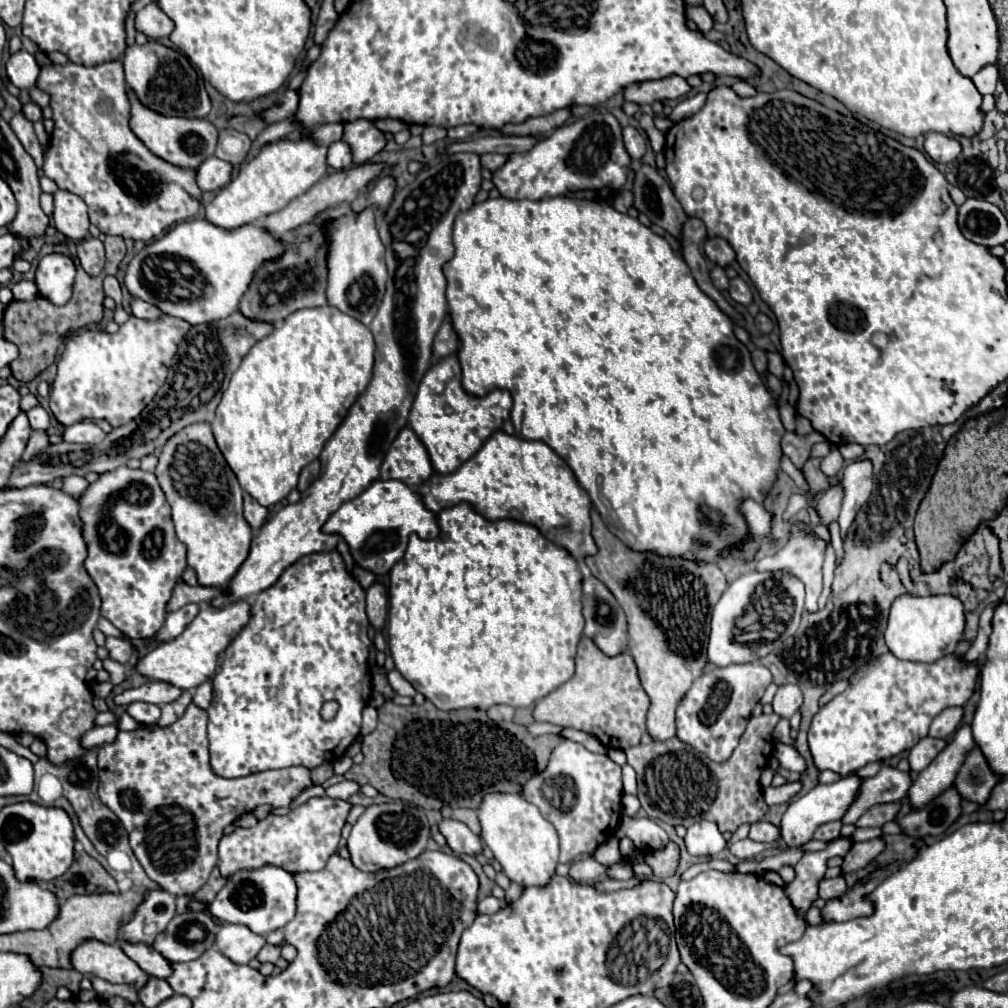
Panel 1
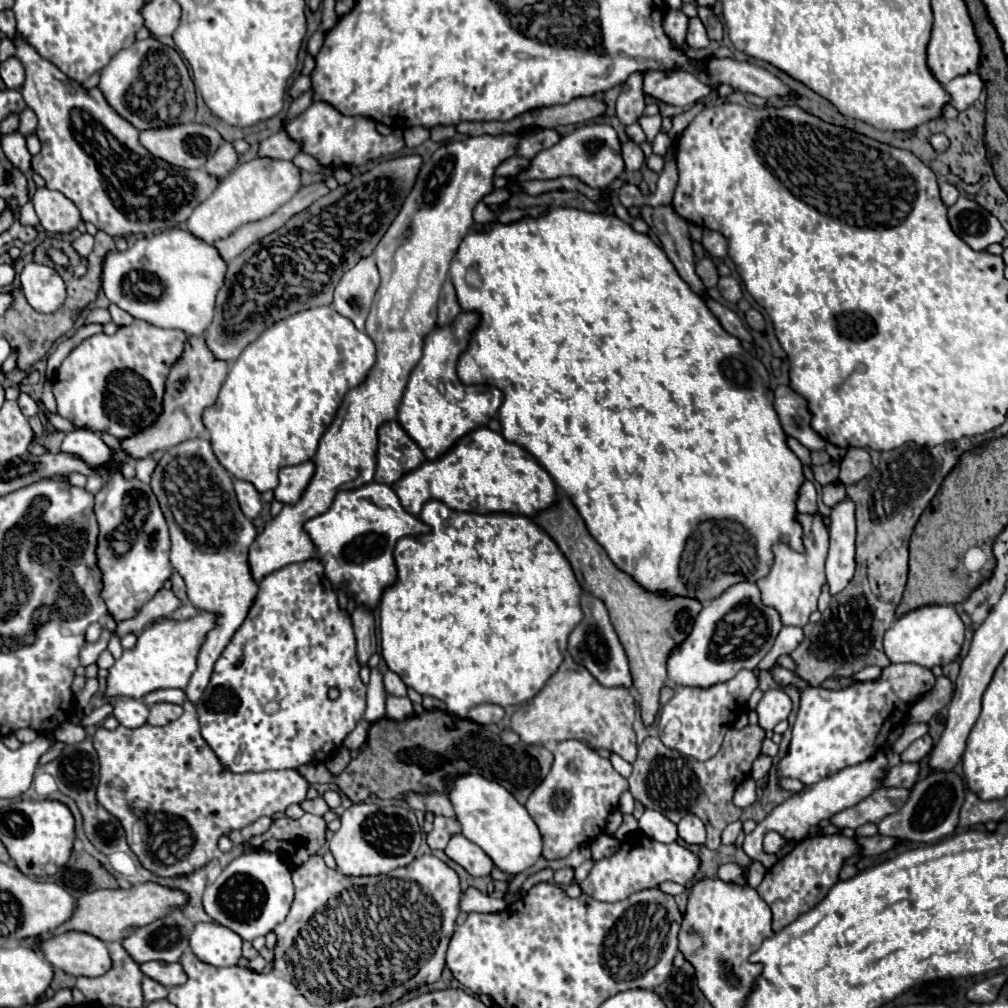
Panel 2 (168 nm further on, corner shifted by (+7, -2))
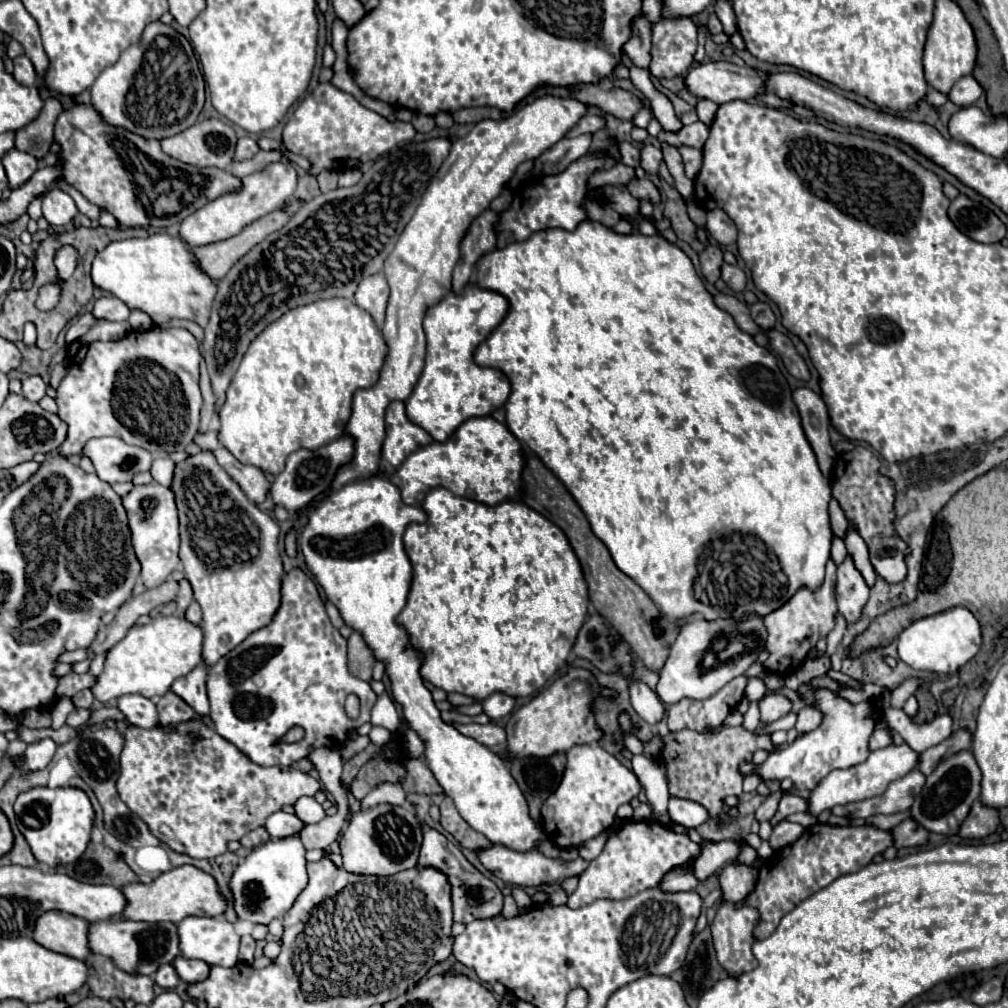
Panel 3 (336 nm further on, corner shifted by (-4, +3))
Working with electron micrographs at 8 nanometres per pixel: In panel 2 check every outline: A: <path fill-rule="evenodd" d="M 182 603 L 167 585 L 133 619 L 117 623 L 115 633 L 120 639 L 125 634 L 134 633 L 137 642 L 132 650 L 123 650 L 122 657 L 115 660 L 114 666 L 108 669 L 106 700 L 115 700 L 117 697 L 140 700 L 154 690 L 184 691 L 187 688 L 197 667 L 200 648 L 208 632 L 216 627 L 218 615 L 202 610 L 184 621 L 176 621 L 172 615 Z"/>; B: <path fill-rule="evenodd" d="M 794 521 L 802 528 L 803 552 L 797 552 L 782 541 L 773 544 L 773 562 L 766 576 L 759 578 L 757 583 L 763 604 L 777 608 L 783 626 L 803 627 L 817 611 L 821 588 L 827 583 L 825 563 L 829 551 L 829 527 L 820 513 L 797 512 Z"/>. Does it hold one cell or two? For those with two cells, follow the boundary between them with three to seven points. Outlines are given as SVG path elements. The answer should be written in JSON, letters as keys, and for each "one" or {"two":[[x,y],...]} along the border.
{"A":{"two":[[171,617],[168,616],[154,621],[137,635]]},"B":"one"}

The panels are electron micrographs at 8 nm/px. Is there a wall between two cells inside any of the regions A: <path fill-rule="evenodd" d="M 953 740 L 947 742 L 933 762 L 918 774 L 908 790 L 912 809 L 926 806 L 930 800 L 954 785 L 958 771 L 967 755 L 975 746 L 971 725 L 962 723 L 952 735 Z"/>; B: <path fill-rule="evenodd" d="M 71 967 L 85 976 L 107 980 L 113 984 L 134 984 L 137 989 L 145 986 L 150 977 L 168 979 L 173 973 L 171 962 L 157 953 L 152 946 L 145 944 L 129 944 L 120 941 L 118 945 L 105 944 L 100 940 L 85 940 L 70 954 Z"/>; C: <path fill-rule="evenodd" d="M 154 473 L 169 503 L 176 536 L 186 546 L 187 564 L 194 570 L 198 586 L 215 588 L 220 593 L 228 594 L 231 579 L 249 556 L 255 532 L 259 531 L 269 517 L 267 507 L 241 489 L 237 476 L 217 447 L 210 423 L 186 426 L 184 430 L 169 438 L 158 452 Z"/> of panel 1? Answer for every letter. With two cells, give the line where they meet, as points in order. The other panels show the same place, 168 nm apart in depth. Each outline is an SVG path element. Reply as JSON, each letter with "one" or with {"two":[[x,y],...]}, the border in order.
{"A":"one","B":{"two":[[119,944],[134,961],[149,977]]},"C":{"two":[[244,493],[243,517],[255,531]]}}

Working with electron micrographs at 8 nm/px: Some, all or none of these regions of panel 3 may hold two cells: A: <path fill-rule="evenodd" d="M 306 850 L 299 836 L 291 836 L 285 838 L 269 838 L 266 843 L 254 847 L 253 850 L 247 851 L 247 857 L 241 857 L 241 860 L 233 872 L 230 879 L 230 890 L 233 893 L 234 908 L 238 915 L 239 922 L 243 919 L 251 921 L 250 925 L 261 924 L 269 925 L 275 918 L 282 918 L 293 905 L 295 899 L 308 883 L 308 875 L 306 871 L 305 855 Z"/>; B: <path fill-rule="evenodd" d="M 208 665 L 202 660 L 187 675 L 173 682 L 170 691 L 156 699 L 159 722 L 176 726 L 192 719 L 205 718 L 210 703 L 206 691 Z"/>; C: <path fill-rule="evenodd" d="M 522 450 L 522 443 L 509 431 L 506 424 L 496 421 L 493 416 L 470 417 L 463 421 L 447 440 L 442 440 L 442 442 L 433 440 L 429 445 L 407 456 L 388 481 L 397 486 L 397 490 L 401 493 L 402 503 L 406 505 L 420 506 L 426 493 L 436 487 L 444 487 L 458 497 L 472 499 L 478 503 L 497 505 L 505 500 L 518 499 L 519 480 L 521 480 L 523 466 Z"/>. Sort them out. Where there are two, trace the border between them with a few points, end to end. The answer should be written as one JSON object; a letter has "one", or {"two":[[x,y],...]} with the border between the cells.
{"A":"one","B":{"two":[[170,691],[172,690],[196,716]]},"C":"one"}

